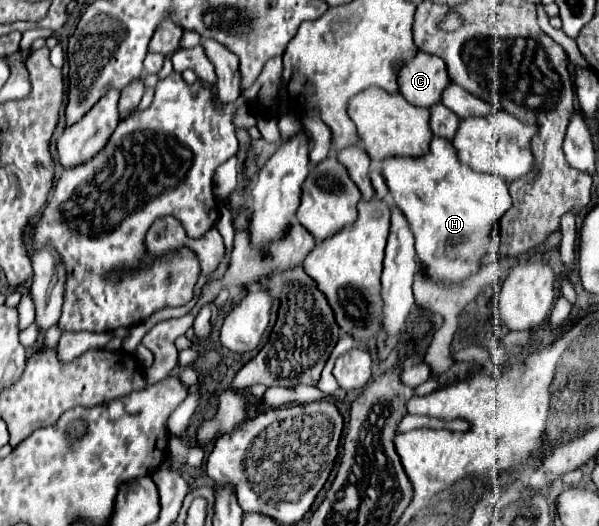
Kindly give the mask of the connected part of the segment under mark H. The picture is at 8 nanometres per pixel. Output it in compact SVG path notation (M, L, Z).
M436 136L430 142L430 152L420 158L388 156L382 160L382 176L388 184L394 206L408 220L408 226L416 238L416 258L426 268L426 272L452 284L476 274L480 270L480 258L492 244L498 244L494 238L498 232L498 220L512 206L508 184L496 176L490 176L488 172L476 172L470 166L460 164L452 142Z

